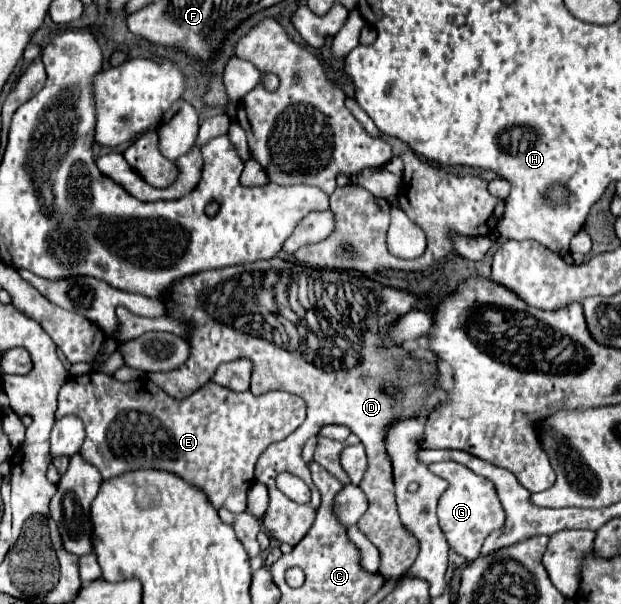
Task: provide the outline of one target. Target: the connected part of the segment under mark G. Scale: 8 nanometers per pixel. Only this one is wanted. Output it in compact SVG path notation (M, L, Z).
M454 461L432 463L430 471L450 483L446 493L439 498L437 505L439 525L444 531L450 547L464 559L476 559L480 555L482 543L488 537L488 533L492 533L504 525L504 509L500 507L494 485L488 479L476 475L468 467L454 463Z

